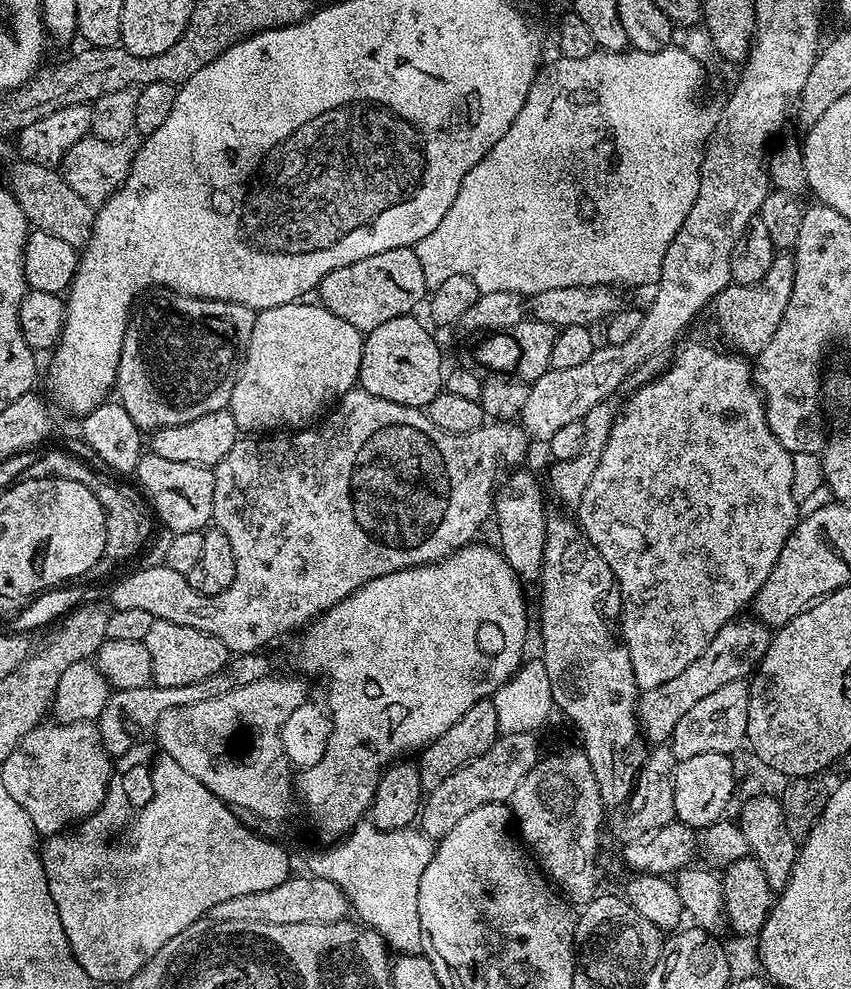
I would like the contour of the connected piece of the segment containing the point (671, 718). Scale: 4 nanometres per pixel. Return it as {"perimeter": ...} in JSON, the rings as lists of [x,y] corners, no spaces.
{"perimeter":[[[744,619],[722,626],[722,630],[714,634],[714,642],[710,642],[710,646],[706,646],[706,650],[698,654],[698,658],[694,658],[694,662],[690,662],[690,666],[686,666],[678,678],[670,678],[670,682],[662,682],[662,686],[646,688],[639,693],[636,714],[645,737],[653,745],[663,740],[664,743],[671,741],[674,726],[678,726],[678,721],[702,698],[714,694],[714,690],[726,686],[726,682],[743,680],[755,673],[756,665],[766,654],[774,632],[758,619]]]}

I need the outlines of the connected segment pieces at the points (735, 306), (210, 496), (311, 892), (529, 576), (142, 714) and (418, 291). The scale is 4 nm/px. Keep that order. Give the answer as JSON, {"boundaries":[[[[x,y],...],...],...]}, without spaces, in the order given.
{"boundaries":[[[[778,254],[772,259],[770,270],[766,270],[766,278],[754,284],[731,283],[712,301],[710,308],[716,311],[720,332],[726,343],[733,344],[728,346],[737,353],[754,358],[766,346],[766,342],[774,338],[774,330],[778,330],[778,322],[782,322],[782,314],[786,314],[786,302],[790,302],[795,269],[796,261],[791,255]]],[[[151,454],[141,455],[134,473],[134,479],[140,483],[144,496],[148,499],[147,507],[169,528],[169,533],[198,532],[212,524],[212,507],[214,506],[214,471],[190,462],[173,462],[167,458],[158,458]]],[[[311,874],[304,876],[289,875],[286,882],[274,886],[270,890],[256,890],[254,894],[241,894],[238,898],[229,898],[226,902],[218,902],[210,913],[211,919],[217,924],[234,922],[235,924],[273,924],[274,926],[287,926],[290,922],[338,922],[349,915],[350,905],[346,894],[334,882],[326,878],[318,878]]],[[[512,470],[508,477],[505,475],[499,481],[492,501],[494,524],[496,520],[496,528],[500,531],[498,547],[521,581],[536,582],[540,578],[540,567],[544,564],[546,522],[548,521],[546,511],[544,512],[546,492],[541,481],[540,484],[536,481],[534,473],[516,471],[520,470]]],[[[263,651],[241,652],[231,657],[230,663],[218,670],[210,678],[202,678],[198,682],[190,682],[190,686],[170,686],[158,688],[122,688],[113,691],[96,721],[102,746],[108,755],[115,758],[126,754],[134,745],[147,741],[156,731],[158,718],[166,714],[166,710],[178,706],[190,706],[194,702],[206,702],[210,698],[218,698],[221,694],[230,694],[238,686],[250,686],[250,682],[258,682],[269,675],[272,660]]],[[[415,247],[395,248],[330,270],[330,274],[322,278],[318,300],[330,314],[338,314],[342,322],[350,322],[350,326],[367,334],[382,326],[382,322],[390,322],[390,318],[415,313],[420,299],[422,304],[428,291],[426,274],[422,274],[422,262],[418,262]]]]}

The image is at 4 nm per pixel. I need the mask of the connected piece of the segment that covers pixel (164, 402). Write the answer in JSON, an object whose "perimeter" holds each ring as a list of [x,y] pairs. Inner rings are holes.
{"perimeter":[[[168,288],[141,295],[128,318],[114,389],[134,426],[138,426],[141,433],[151,434],[159,428],[182,426],[182,422],[194,422],[194,418],[202,418],[202,414],[228,408],[255,321],[256,312],[238,302],[194,298]]]}

